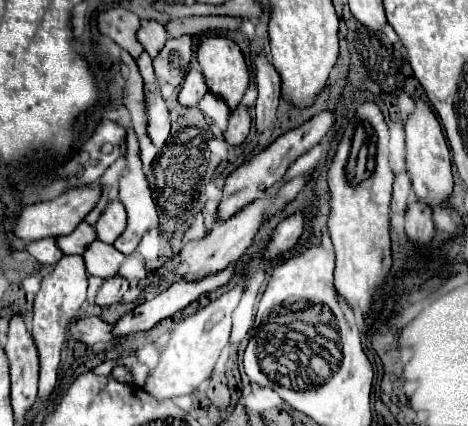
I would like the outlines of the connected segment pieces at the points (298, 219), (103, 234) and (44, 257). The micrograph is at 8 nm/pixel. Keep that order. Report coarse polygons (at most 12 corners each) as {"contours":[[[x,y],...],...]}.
{"contours":[[[301,213],[281,221],[263,257],[275,259],[299,241],[305,229]],[[109,201],[95,223],[97,239],[113,243],[127,227],[119,201]],[[55,239],[25,245],[39,263],[55,265],[63,253]]]}

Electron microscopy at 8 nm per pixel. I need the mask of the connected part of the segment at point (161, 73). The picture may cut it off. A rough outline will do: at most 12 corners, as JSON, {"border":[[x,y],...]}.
{"border":[[193,37],[167,39],[153,59],[159,81],[177,87],[193,57]]}

